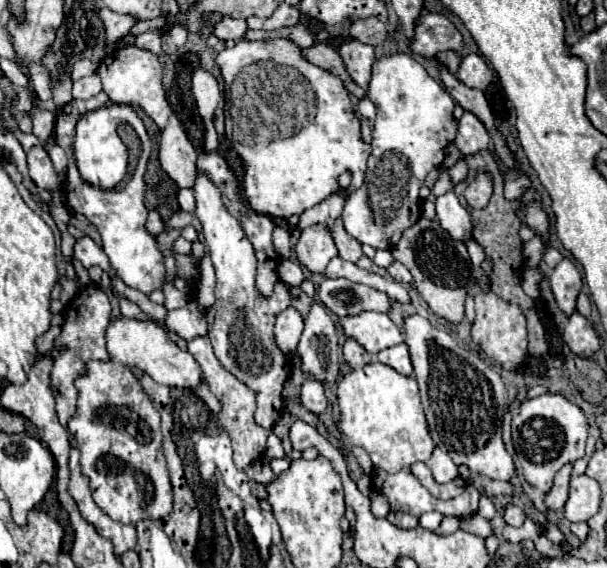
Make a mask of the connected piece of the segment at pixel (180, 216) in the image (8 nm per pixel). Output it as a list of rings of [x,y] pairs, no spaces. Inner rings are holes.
[[[177,211],[173,216],[165,221],[165,231],[171,231],[175,227],[176,229],[183,229],[186,226],[192,225],[198,232],[202,231],[202,225],[195,214],[191,214],[185,211]]]

